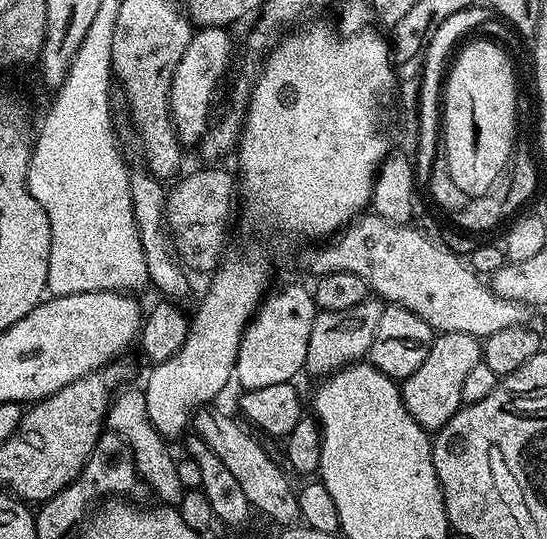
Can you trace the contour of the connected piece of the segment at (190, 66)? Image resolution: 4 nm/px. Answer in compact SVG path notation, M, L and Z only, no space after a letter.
M201 27L192 34L177 69L173 69L171 82L171 124L175 126L175 135L184 148L202 144L203 135L212 122L211 102L215 99L215 90L231 63L231 34L225 27Z

